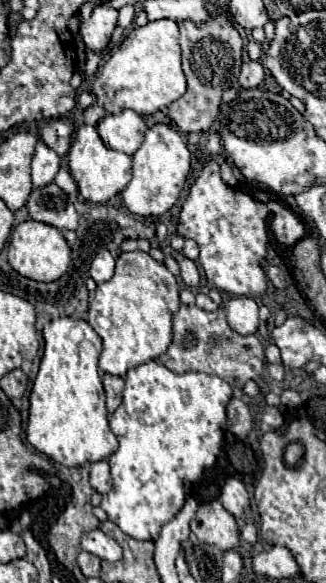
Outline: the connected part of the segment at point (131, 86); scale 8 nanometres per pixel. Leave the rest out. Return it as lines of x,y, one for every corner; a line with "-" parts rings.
154,20
142,28
134,28
122,40
118,50
112,52
112,56
102,66
102,70
96,74
96,80
92,84
92,92
98,96
98,102
110,114
120,114
126,108
130,108
138,114
154,114
154,112
162,110
164,106
170,106
174,100
178,100
186,92
186,78
184,78
184,72
180,68
178,24
174,20

